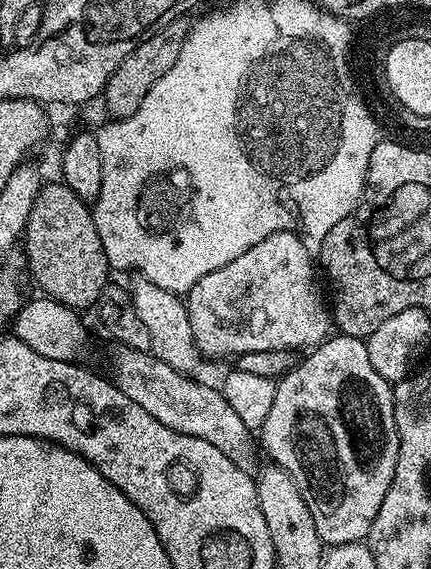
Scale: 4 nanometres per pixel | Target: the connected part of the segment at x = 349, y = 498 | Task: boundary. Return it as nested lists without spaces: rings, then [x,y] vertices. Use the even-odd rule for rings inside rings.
[[[331,335],[310,350],[307,358],[300,360],[283,377],[278,378],[273,395],[273,407],[269,415],[265,415],[265,423],[257,430],[258,440],[264,454],[268,453],[274,464],[280,465],[297,483],[297,491],[301,491],[301,499],[309,506],[309,515],[313,515],[313,523],[317,526],[317,535],[321,535],[324,546],[330,547],[341,543],[363,541],[373,527],[373,519],[377,519],[377,511],[381,511],[381,503],[385,499],[385,491],[389,491],[389,483],[393,483],[393,471],[397,467],[399,454],[399,436],[395,426],[395,394],[392,382],[381,379],[377,371],[373,371],[373,363],[369,363],[367,342],[362,337],[345,337]]]

